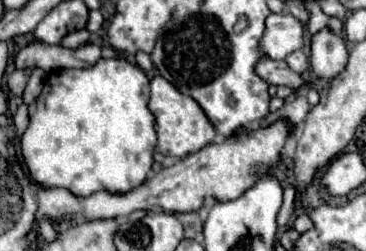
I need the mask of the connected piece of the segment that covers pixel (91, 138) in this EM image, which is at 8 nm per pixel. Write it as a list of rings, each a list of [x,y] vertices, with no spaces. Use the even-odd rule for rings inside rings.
[[[111,57],[111,59],[99,59],[95,65],[87,67],[87,69],[61,69],[61,71],[51,71],[49,77],[45,79],[43,91],[41,95],[29,105],[29,125],[25,129],[25,133],[21,135],[21,153],[25,159],[25,165],[33,177],[35,183],[39,183],[41,187],[65,187],[69,189],[73,195],[79,197],[87,197],[95,191],[111,191],[111,193],[125,193],[137,185],[141,185],[149,173],[151,173],[151,165],[153,165],[153,149],[157,143],[157,135],[155,135],[155,119],[153,113],[147,107],[149,101],[149,77],[143,73],[141,67],[129,63],[127,59],[119,57]]]

